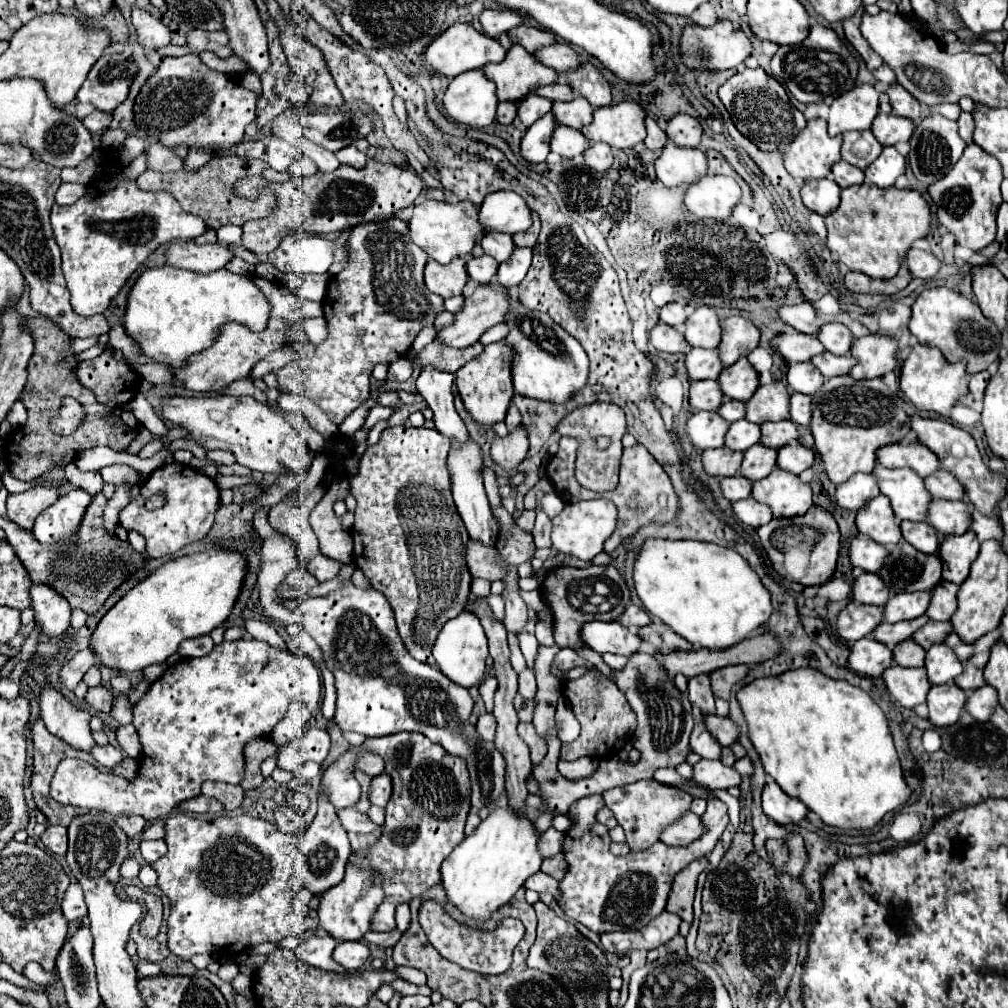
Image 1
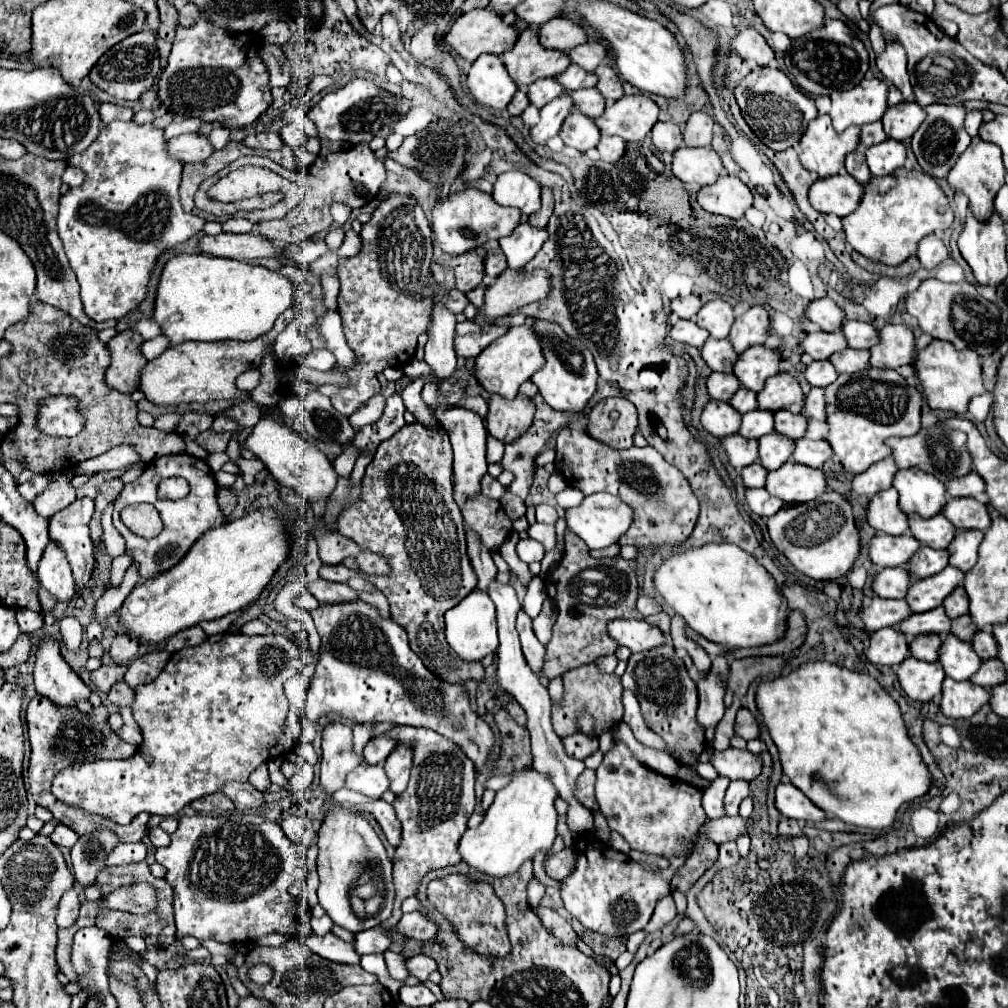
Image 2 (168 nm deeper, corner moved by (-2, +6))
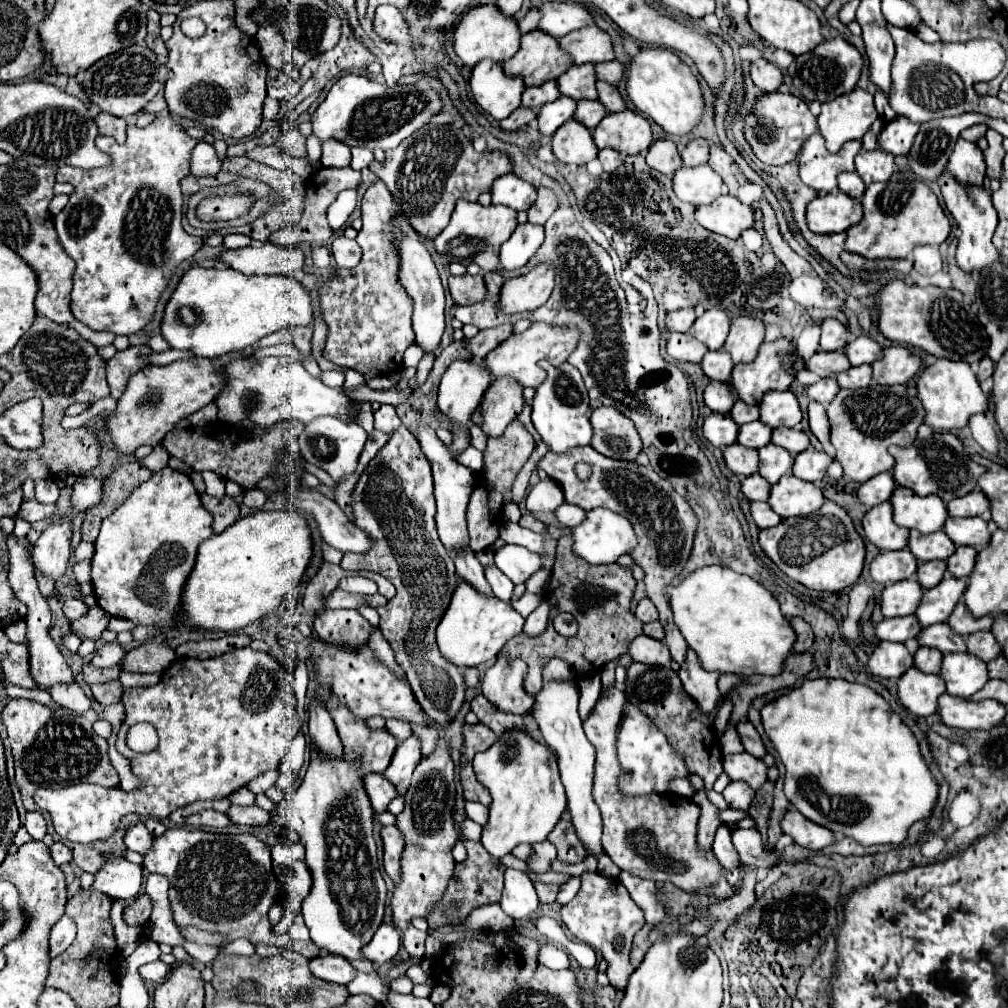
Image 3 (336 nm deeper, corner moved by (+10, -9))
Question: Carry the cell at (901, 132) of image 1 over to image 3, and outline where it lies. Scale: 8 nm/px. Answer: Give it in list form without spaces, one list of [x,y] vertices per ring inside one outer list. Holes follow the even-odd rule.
[[[897,116],[895,120],[887,122],[883,132],[879,134],[879,148],[883,148],[893,156],[909,154],[917,132],[919,132],[919,124],[911,122],[905,116]]]

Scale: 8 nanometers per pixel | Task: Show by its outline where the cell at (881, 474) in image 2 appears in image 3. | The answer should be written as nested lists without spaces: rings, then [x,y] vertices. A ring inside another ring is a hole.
[[[883,472],[879,476],[873,476],[871,480],[867,480],[865,484],[861,484],[859,488],[859,500],[867,506],[873,508],[881,502],[887,502],[893,494],[893,490],[897,488],[893,474],[891,472]]]

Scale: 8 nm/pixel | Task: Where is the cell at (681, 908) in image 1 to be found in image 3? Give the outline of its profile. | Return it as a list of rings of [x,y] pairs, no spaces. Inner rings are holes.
[[[697,790],[693,796],[693,802],[701,806],[701,818],[699,818],[699,848],[707,850],[713,844],[715,832],[721,824],[719,820],[719,808],[709,802],[705,790]]]

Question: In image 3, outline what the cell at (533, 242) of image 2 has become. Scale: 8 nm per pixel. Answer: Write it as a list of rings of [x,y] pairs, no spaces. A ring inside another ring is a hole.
[[[531,222],[519,224],[513,236],[501,246],[501,268],[515,270],[519,266],[525,266],[541,244],[543,244],[543,226]]]

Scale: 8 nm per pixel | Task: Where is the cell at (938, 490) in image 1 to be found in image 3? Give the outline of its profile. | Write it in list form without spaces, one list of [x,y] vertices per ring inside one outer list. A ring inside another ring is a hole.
[[[971,492],[963,498],[955,498],[947,504],[949,516],[983,516],[989,512],[989,498],[983,492]]]

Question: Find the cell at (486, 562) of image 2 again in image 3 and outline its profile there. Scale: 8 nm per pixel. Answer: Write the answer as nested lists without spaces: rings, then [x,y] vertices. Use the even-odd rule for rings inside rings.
[[[419,426],[417,428],[417,440],[421,444],[423,454],[433,466],[433,480],[435,480],[435,500],[437,500],[437,530],[443,546],[453,552],[455,544],[469,544],[469,534],[467,534],[467,522],[465,522],[465,510],[469,504],[469,496],[475,490],[477,484],[477,474],[469,470],[467,466],[459,464],[457,460],[451,458],[447,446],[437,438],[435,430],[429,426]]]

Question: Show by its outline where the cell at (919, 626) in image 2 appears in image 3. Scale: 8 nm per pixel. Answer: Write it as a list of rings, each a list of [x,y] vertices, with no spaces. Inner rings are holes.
[[[935,624],[935,626],[927,626],[923,628],[923,632],[917,636],[921,646],[929,646],[929,648],[937,648],[943,654],[947,652],[967,652],[967,644],[965,638],[951,632],[949,624]]]

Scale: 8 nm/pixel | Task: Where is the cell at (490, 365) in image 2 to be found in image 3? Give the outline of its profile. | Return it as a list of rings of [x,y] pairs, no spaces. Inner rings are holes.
[[[533,322],[525,332],[509,336],[503,344],[499,344],[499,348],[495,348],[491,354],[487,354],[485,362],[491,370],[493,380],[499,376],[511,376],[511,378],[519,380],[519,384],[523,384],[523,386],[537,388],[547,378],[547,372],[537,362],[549,360],[555,368],[561,366],[571,356],[571,352],[577,348],[579,338],[581,338],[581,330],[577,326],[553,326],[553,324],[545,324],[545,322]]]

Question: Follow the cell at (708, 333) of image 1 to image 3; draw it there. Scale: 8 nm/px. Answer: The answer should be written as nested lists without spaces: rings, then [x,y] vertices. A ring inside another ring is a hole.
[[[711,308],[701,318],[695,320],[695,324],[691,326],[689,332],[697,340],[707,344],[709,350],[719,350],[719,348],[723,348],[723,344],[727,340],[729,326],[731,326],[729,316],[719,308]]]

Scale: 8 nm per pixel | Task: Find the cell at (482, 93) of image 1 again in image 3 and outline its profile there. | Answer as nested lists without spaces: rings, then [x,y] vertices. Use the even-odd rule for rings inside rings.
[[[481,60],[479,64],[475,64],[473,74],[471,74],[471,92],[475,102],[495,120],[503,120],[507,118],[515,108],[521,106],[521,94],[525,92],[525,82],[523,76],[507,76],[503,72],[503,66],[495,60]]]

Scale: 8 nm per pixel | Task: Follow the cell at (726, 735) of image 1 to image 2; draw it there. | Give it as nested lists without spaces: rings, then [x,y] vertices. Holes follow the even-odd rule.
[[[745,707],[737,711],[737,717],[735,717],[735,735],[743,737],[745,741],[759,737],[757,721],[755,721],[755,717]]]

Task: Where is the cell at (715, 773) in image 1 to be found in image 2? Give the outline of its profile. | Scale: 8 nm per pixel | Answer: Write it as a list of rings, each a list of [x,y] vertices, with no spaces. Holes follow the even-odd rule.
[[[725,749],[725,751],[713,751],[711,765],[717,769],[721,777],[727,777],[731,781],[745,779],[751,781],[761,773],[761,759],[753,755],[751,751],[741,749]]]

